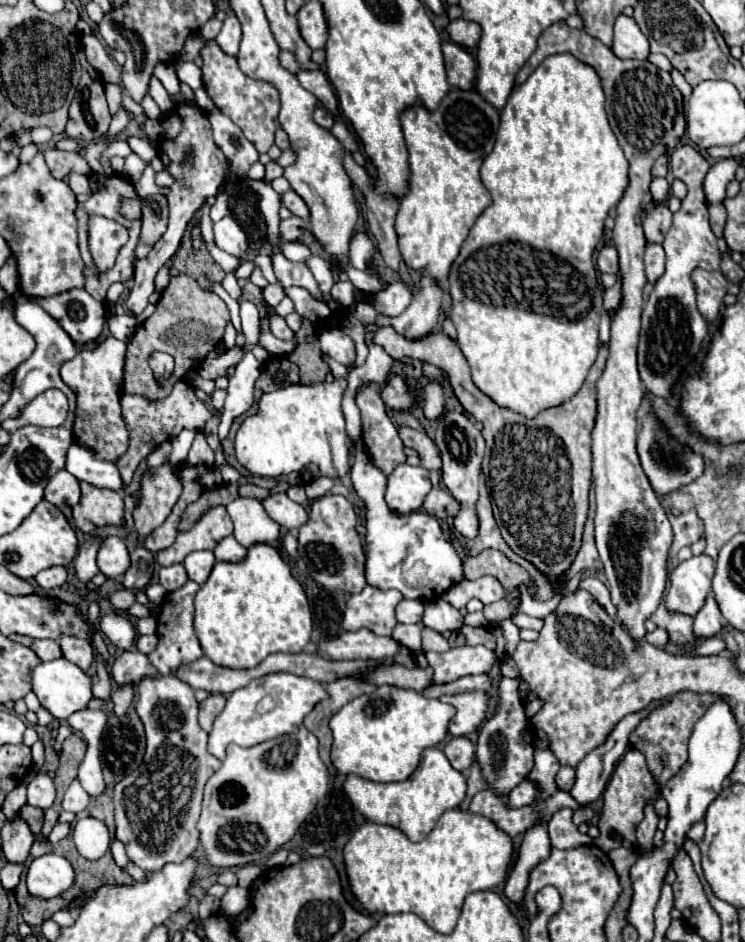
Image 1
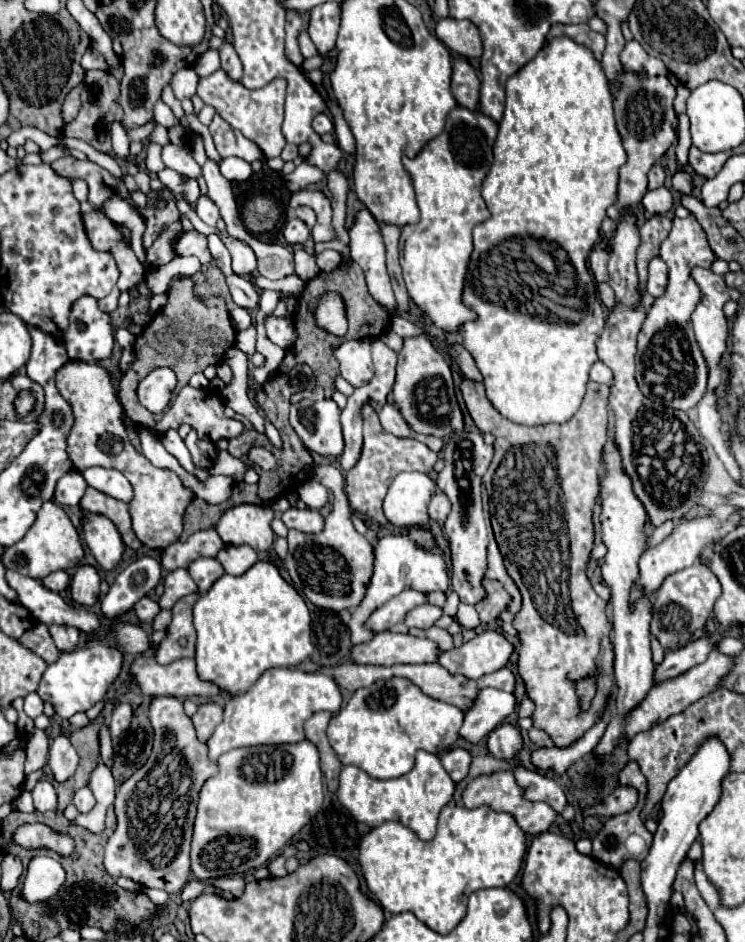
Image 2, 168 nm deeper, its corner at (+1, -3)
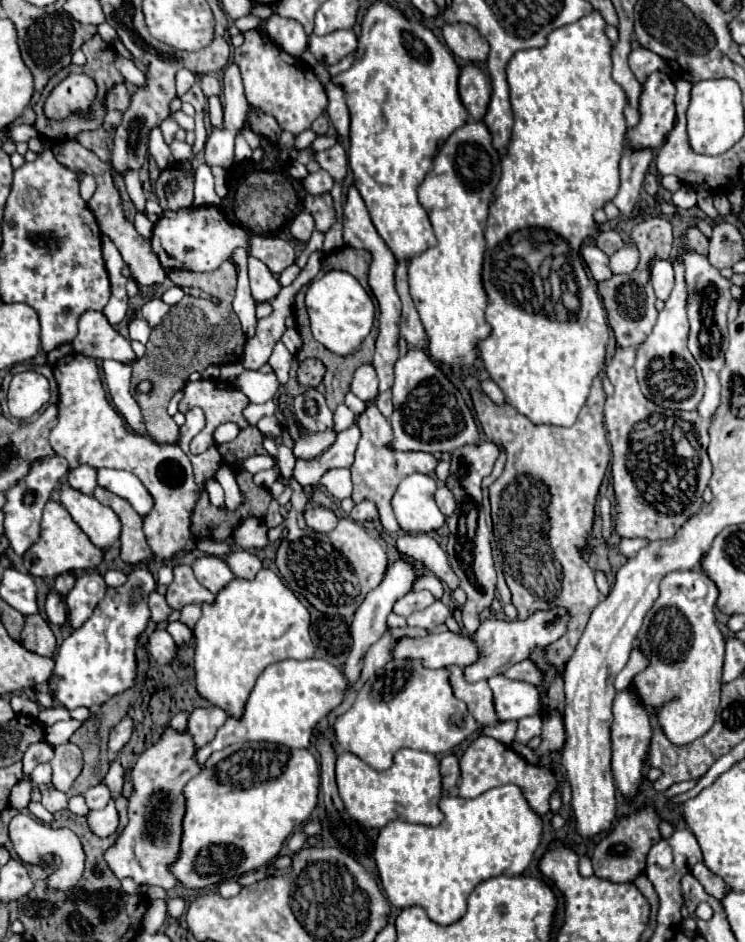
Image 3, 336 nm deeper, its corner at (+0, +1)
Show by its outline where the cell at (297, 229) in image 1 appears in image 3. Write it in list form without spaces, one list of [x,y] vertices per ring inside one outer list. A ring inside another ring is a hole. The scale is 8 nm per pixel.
[[[301,211],[301,213],[293,219],[293,223],[291,223],[291,235],[293,235],[295,239],[303,241],[303,243],[309,241],[313,229],[315,229],[313,217],[311,217],[311,213],[307,213],[307,211]]]

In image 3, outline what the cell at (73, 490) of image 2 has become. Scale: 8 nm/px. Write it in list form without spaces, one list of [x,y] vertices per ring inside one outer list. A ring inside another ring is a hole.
[[[81,465],[77,469],[71,469],[67,475],[67,481],[77,491],[81,491],[85,495],[93,495],[93,491],[97,487],[97,469],[93,469],[91,465]]]

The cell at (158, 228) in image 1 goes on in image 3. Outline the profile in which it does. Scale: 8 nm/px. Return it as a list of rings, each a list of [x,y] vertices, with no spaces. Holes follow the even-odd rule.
[[[177,165],[173,169],[161,171],[159,179],[153,183],[155,195],[163,209],[179,209],[193,205],[193,175],[187,175]]]

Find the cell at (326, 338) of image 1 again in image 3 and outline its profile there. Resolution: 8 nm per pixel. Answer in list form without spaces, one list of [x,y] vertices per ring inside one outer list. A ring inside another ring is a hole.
[[[363,365],[355,371],[351,391],[365,403],[373,401],[379,395],[379,391],[377,391],[377,373],[371,365]]]

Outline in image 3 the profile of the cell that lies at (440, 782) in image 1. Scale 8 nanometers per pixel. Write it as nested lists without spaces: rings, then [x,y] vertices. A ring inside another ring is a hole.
[[[403,747],[395,753],[393,765],[387,771],[379,773],[365,761],[361,761],[355,753],[341,751],[337,755],[335,773],[337,773],[339,795],[345,803],[347,813],[367,829],[381,829],[395,819],[403,819],[407,823],[433,825],[433,827],[443,821],[443,813],[439,811],[439,799],[441,799],[439,761],[431,753]]]

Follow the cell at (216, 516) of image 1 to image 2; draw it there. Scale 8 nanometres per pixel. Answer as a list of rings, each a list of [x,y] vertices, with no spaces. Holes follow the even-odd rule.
[[[68,361],[56,373],[56,387],[62,397],[72,405],[76,419],[68,435],[68,455],[74,463],[74,469],[82,471],[94,465],[112,467],[118,469],[130,481],[134,489],[134,497],[128,503],[132,515],[132,529],[146,547],[164,549],[162,567],[166,571],[174,571],[180,567],[188,567],[190,561],[194,561],[196,557],[216,557],[216,553],[224,547],[224,541],[220,541],[216,527],[196,531],[184,543],[178,541],[182,533],[182,515],[186,505],[192,501],[192,491],[188,491],[180,483],[176,473],[154,467],[142,453],[132,447],[128,431],[122,423],[122,405],[118,401],[118,377],[114,377],[98,363]]]

